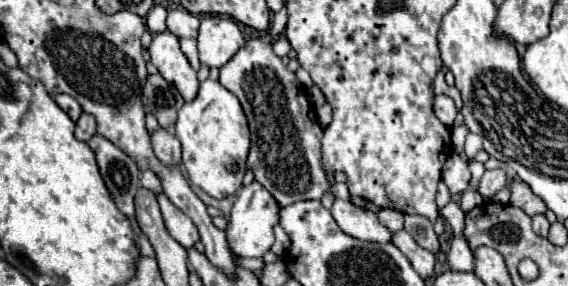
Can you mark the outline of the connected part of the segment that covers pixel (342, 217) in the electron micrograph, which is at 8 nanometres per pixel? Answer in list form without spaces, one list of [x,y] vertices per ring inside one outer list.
[[[340,198],[334,200],[330,212],[338,222],[338,226],[354,238],[366,240],[366,242],[380,242],[380,244],[390,242],[392,232],[378,222],[374,212],[358,208],[352,202],[346,202]]]

